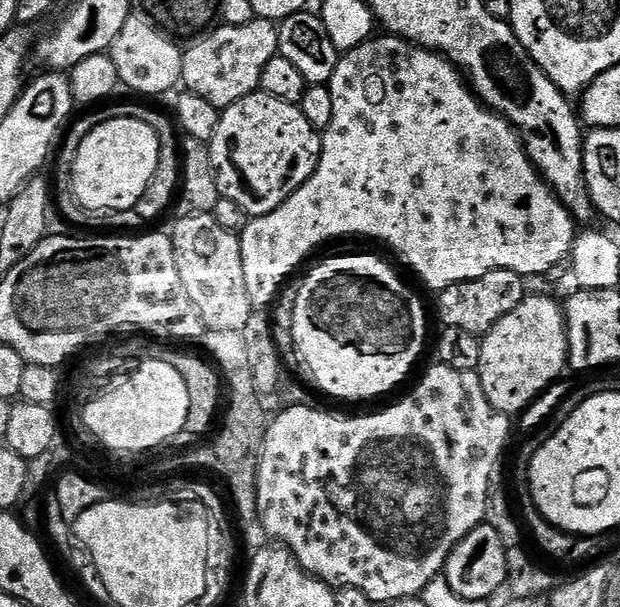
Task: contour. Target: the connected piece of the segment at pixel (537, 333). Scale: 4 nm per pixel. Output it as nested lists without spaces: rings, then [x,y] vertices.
[[[525,295],[520,305],[502,322],[494,325],[490,331],[482,337],[482,362],[478,369],[482,390],[486,390],[486,398],[490,398],[490,406],[499,412],[515,414],[523,410],[527,404],[532,404],[563,372],[568,368],[568,335],[564,326],[564,311],[561,301],[551,300],[548,296]]]

